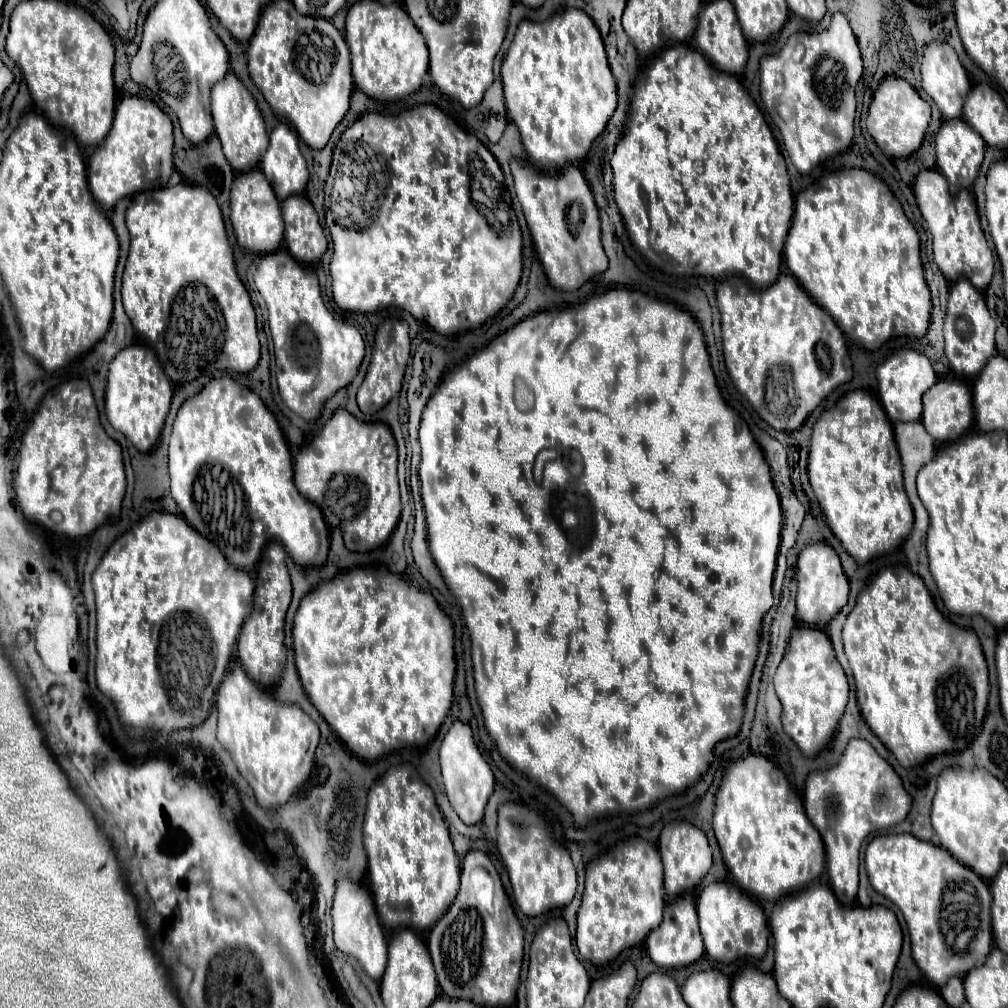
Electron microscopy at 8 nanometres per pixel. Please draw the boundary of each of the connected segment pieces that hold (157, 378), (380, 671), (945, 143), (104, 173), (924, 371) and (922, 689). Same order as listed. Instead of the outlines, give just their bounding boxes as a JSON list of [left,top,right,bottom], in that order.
[[106,343,172,451],[292,567,456,761],[934,119,986,193],[88,97,172,209],[878,349,938,421],[842,565,990,767]]

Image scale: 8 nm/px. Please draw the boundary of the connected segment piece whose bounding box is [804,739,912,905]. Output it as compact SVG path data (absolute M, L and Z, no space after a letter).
M850 739L836 765L808 775L804 807L824 839L830 885L838 901L842 905L854 905L862 841L872 831L902 823L912 809L912 795L908 795L892 765L884 761L868 741Z

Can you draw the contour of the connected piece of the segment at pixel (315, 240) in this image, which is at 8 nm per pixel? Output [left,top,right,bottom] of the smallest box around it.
[282,195,326,265]

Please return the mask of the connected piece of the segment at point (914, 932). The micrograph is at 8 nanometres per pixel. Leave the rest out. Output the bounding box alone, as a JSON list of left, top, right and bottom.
[866,833,992,987]

